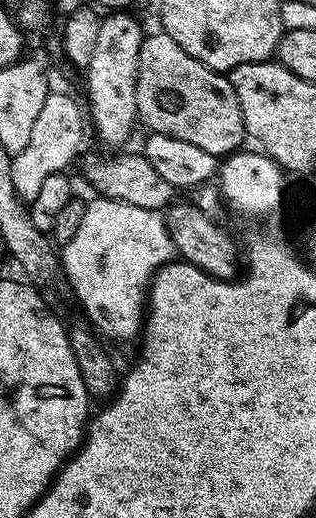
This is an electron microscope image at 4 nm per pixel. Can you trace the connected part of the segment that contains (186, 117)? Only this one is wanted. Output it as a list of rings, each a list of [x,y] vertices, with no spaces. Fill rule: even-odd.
[[[157,30],[157,33],[155,33],[154,36],[152,36],[152,34],[146,35],[145,41],[141,43],[141,49],[139,50],[139,70],[137,71],[137,85],[135,86],[135,102],[137,103],[138,121],[140,121],[142,125],[145,123],[147,126],[146,129],[148,129],[149,132],[167,134],[171,138],[179,138],[179,142],[191,142],[191,146],[199,146],[199,150],[207,150],[207,154],[211,154],[212,156],[216,156],[218,158],[232,156],[234,152],[238,151],[238,149],[240,149],[242,145],[244,145],[241,143],[246,143],[247,133],[245,130],[245,123],[243,122],[243,110],[239,110],[239,98],[235,98],[235,90],[231,86],[228,75],[216,72],[215,70],[211,70],[207,66],[203,66],[203,62],[199,62],[195,58],[191,58],[191,54],[187,54],[187,50],[183,50],[183,46],[179,46],[179,42],[175,42],[175,38],[171,38],[170,36],[168,36],[168,34],[166,34],[164,30]]]

